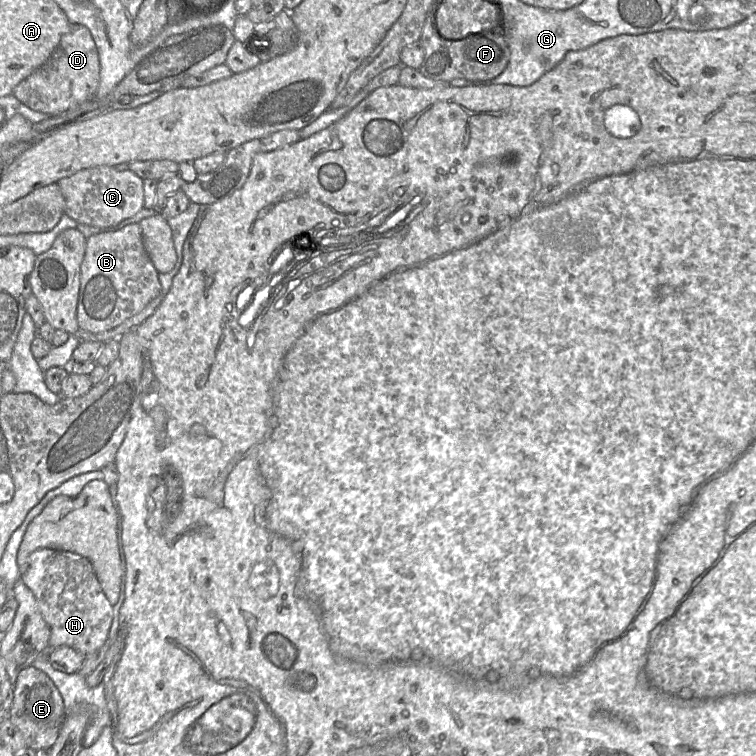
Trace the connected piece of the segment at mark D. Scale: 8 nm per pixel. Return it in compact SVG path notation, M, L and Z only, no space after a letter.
M71 24L70 28L49 57L49 59L36 69L26 79L21 81L14 89L13 95L28 108L48 115L58 115L71 108L75 108L96 97L100 81L99 54L90 30L81 24Z

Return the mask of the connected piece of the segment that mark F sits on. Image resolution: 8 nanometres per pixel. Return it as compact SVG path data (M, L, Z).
M436 6L428 16L420 37L424 48L424 59L418 69L421 74L448 82L454 79L486 81L497 77L505 70L510 59L510 50L503 36L503 28L498 26L492 31L471 34L463 39L448 40L439 34L435 17Z

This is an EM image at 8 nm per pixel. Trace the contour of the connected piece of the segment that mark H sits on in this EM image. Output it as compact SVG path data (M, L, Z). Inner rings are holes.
M42 548L29 556L28 569L20 580L34 594L40 613L50 628L47 653L69 646L91 655L108 639L113 622L113 605L104 594L91 562L74 552Z

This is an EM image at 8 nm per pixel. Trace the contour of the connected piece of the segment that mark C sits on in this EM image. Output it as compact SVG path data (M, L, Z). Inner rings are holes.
M110 166L83 169L59 180L58 185L65 199L65 213L77 223L102 228L114 226L134 216L144 207L143 179L129 169L118 171Z

